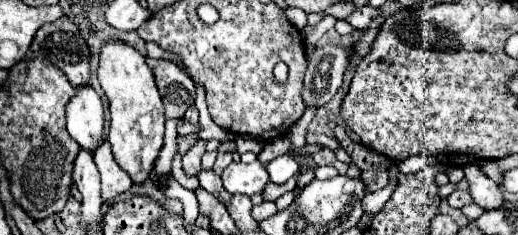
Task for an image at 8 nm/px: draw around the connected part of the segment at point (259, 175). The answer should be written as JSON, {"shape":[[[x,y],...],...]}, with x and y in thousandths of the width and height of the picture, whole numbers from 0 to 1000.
{"shape":[[[494,681],[486,698],[448,689],[429,732],[429,774],[432,774],[432,800],[444,826],[479,826],[479,834],[490,834],[490,826],[506,817],[521,783],[521,757],[517,757],[514,715]]]}

